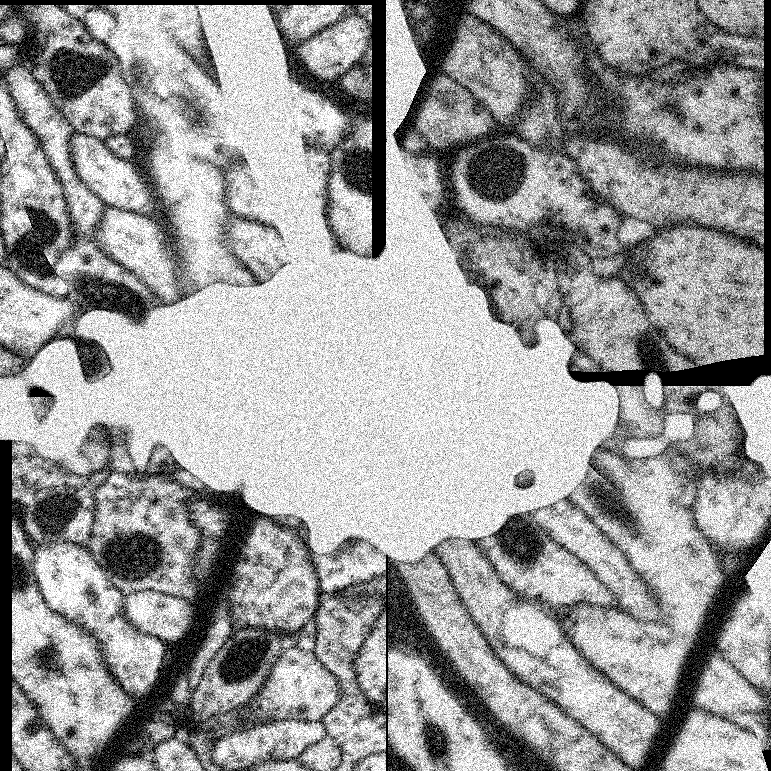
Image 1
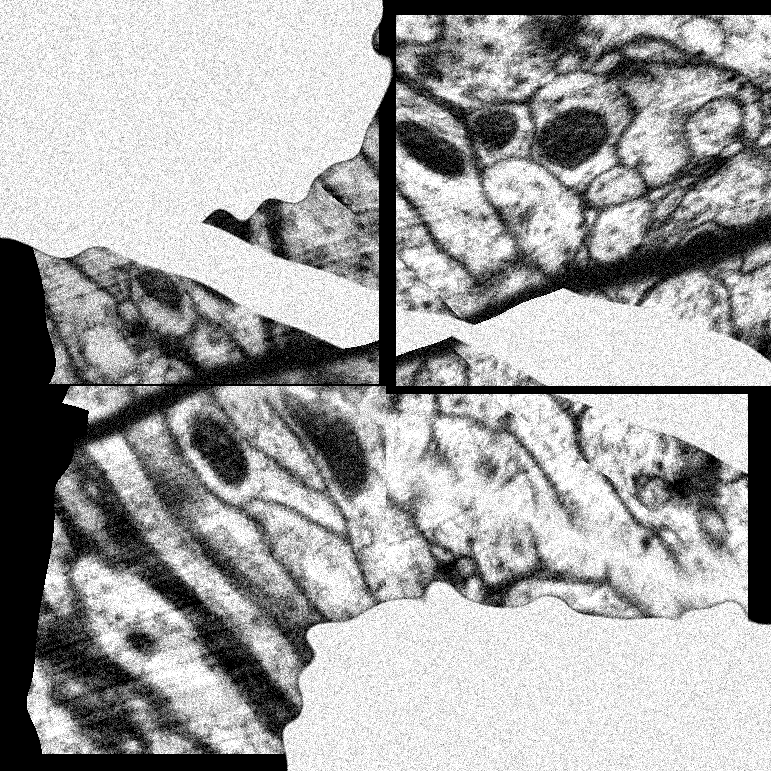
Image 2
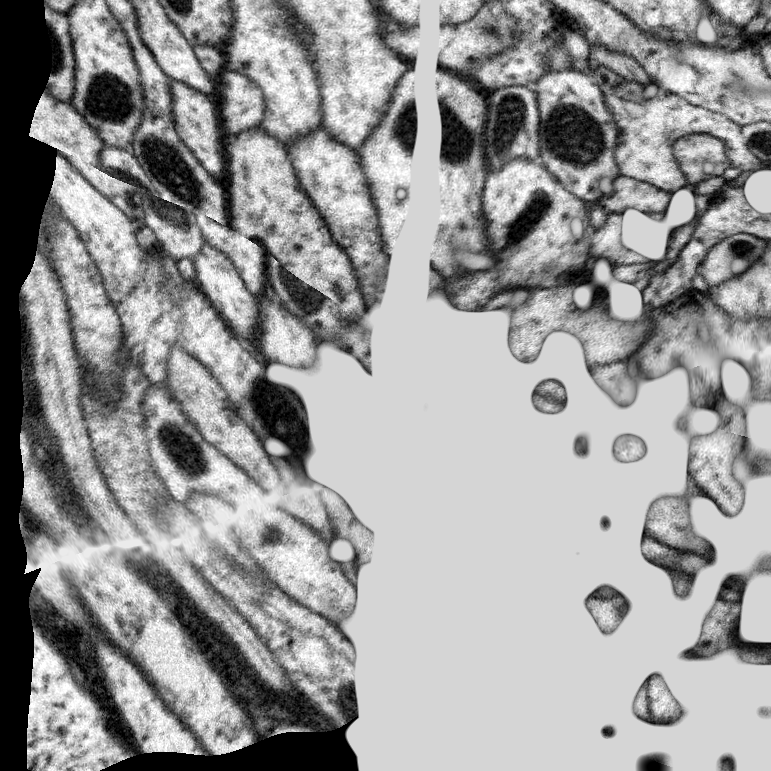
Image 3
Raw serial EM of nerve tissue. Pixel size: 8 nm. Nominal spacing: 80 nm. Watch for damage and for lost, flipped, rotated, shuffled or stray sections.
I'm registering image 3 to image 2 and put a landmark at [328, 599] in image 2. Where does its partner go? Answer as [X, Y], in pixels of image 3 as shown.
[299, 583]

